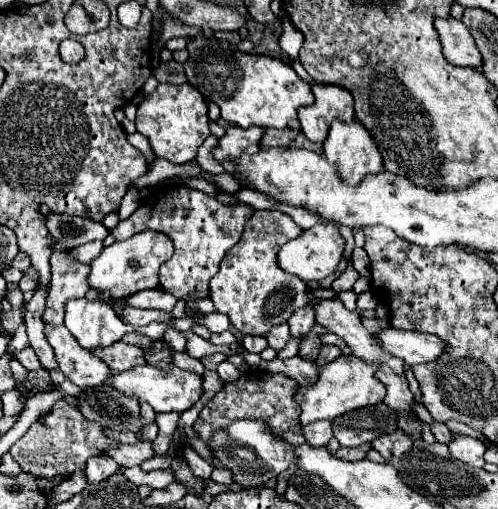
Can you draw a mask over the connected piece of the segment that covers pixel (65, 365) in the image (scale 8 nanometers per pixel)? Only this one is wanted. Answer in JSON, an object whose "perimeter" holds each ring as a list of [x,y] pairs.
{"perimeter":[[[46,325],[46,335],[56,353],[58,367],[74,385],[86,389],[92,385],[102,385],[108,377],[112,377],[114,371],[108,369],[108,365],[104,365],[104,361],[100,361],[100,357],[96,357],[92,351],[80,349],[80,345],[76,345],[72,333],[64,325]]]}

